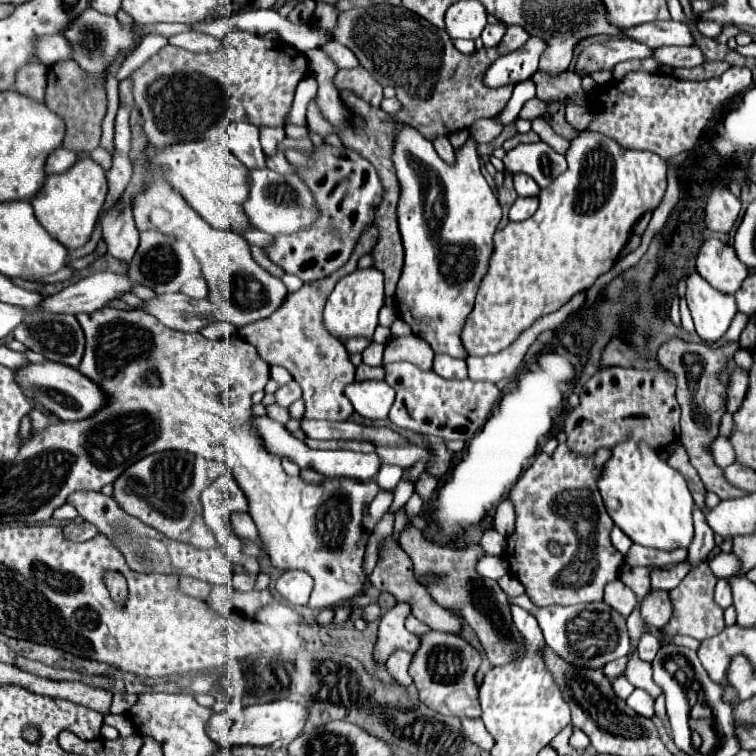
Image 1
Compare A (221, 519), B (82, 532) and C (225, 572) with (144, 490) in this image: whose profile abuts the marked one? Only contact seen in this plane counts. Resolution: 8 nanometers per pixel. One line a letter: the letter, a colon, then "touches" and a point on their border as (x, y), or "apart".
A: touches (202, 516)
B: apart
C: touches (155, 528)

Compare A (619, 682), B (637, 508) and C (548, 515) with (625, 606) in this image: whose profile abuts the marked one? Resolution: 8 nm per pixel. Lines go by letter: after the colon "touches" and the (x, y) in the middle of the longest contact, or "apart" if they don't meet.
A: apart
B: apart
C: touches (607, 584)

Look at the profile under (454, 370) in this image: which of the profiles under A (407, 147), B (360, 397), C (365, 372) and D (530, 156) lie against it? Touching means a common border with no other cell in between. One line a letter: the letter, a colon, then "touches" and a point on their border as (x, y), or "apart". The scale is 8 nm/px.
A: touches (449, 355)
B: apart
C: apart
D: apart

